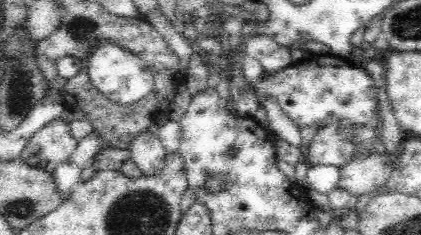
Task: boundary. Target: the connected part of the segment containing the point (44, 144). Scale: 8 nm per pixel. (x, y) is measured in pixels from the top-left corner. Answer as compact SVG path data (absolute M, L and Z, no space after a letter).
M58 118L33 134L20 158L27 165L51 174L57 166L69 159L77 144L78 141L71 135L69 124Z

